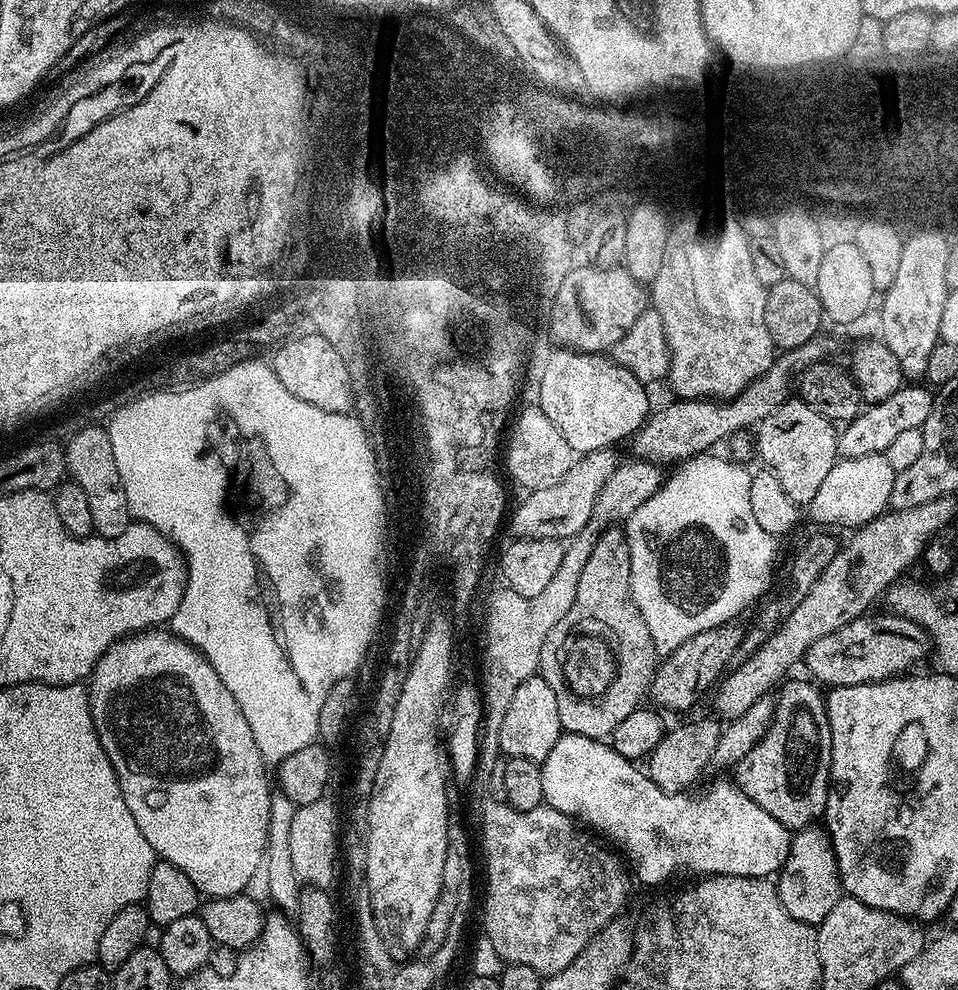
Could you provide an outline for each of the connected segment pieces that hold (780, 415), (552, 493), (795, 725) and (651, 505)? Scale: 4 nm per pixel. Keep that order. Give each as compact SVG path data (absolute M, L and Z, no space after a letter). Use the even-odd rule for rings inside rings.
M799 398L785 400L778 410L774 410L764 420L760 421L756 432L756 448L764 459L763 467L772 471L781 483L781 491L788 495L797 506L808 506L818 497L822 482L826 479L832 467L838 461L836 454L837 429L833 421L827 420L818 410L814 410Z
M599 448L596 452L589 452L581 455L573 463L572 469L560 480L555 480L552 484L537 486L527 493L528 496L516 508L516 513L511 513L510 524L512 520L512 536L518 540L558 540L567 541L574 534L586 526L586 522L592 516L592 511L596 509L596 499L600 491L604 489L604 484L615 472L618 463L618 457L615 456L612 448Z
M792 679L779 685L766 734L736 765L734 784L750 802L762 806L765 817L799 830L819 821L828 807L832 735L825 693L811 679Z
M716 454L683 461L649 500L633 508L626 521L626 539L632 555L632 597L660 654L678 650L678 646L694 638L694 634L735 621L736 615L746 611L752 603L755 605L772 584L778 540L758 524L751 510L753 473L740 464L712 455Z

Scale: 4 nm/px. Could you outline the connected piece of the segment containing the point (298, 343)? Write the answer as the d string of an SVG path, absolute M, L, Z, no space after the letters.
M300 336L280 344L274 354L276 354L274 371L278 374L282 386L290 390L290 394L327 412L353 411L354 393L347 364L342 354L334 346L330 346L330 342L326 342L326 338Z

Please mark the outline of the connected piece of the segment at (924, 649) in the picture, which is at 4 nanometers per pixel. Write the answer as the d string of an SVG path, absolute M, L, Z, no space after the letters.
M865 614L863 616L858 617L856 620L850 621L846 626L842 626L838 630L834 630L830 634L826 634L826 638L818 638L818 642L814 642L814 646L810 646L810 650L807 654L804 655L804 659L802 661L803 667L808 667L807 675L811 677L813 681L817 685L825 686L824 684L828 684L827 687L829 689L834 688L845 688L846 686L858 686L859 684L873 684L876 680L890 680L901 674L907 673L909 671L908 668L911 664L916 664L920 659L923 658L924 655L929 655L930 652L930 637L924 629L918 627L914 622L910 622L909 620L904 619L903 616L898 616L895 614L887 614L888 616L872 616L873 614Z

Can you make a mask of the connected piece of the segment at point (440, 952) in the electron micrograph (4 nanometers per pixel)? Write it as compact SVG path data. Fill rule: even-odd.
M463 819L450 822L450 841L447 843L439 896L435 900L434 911L427 923L427 934L424 935L418 952L412 959L402 962L406 968L436 968L446 974L458 954L474 898L474 864L465 828Z

